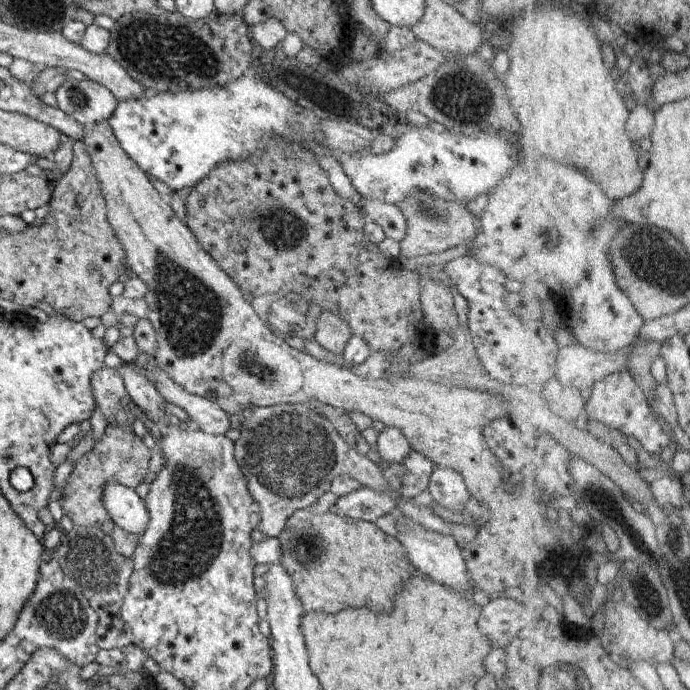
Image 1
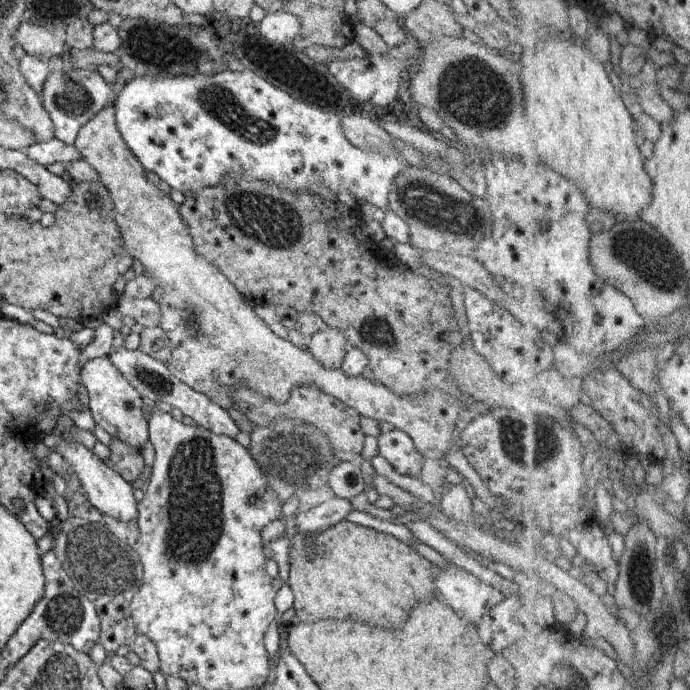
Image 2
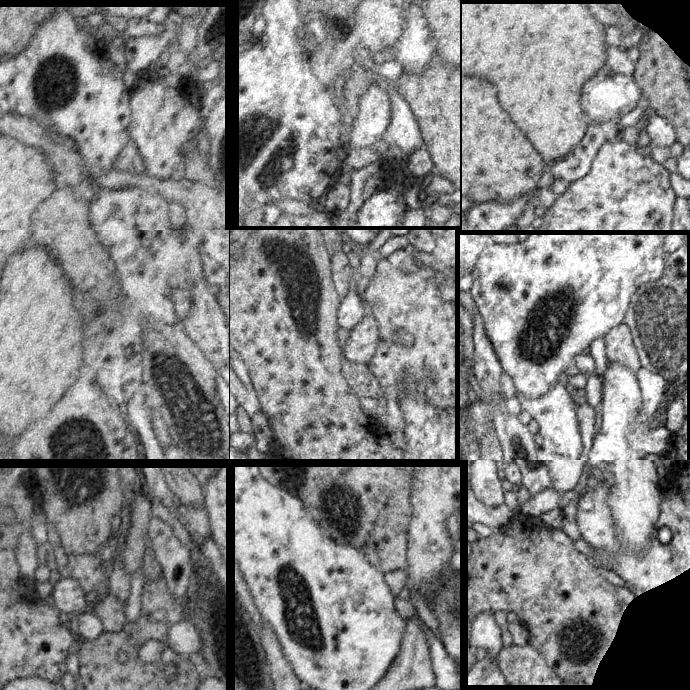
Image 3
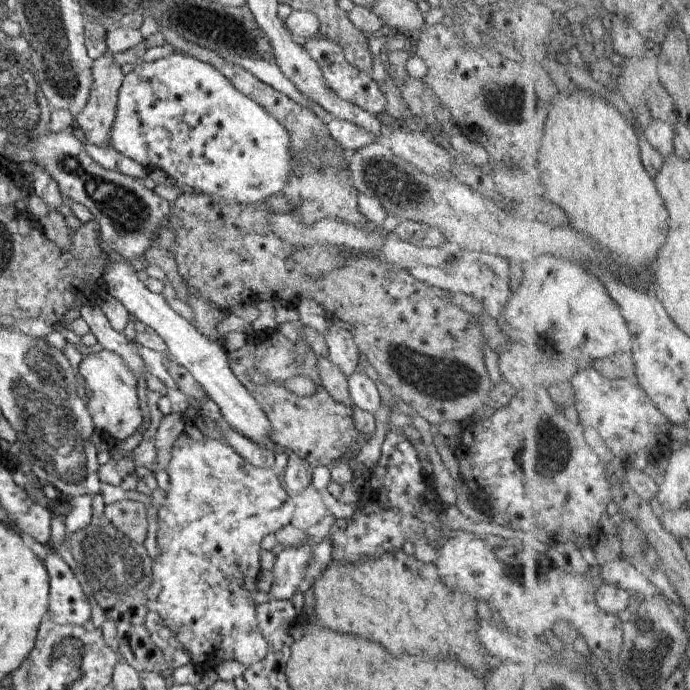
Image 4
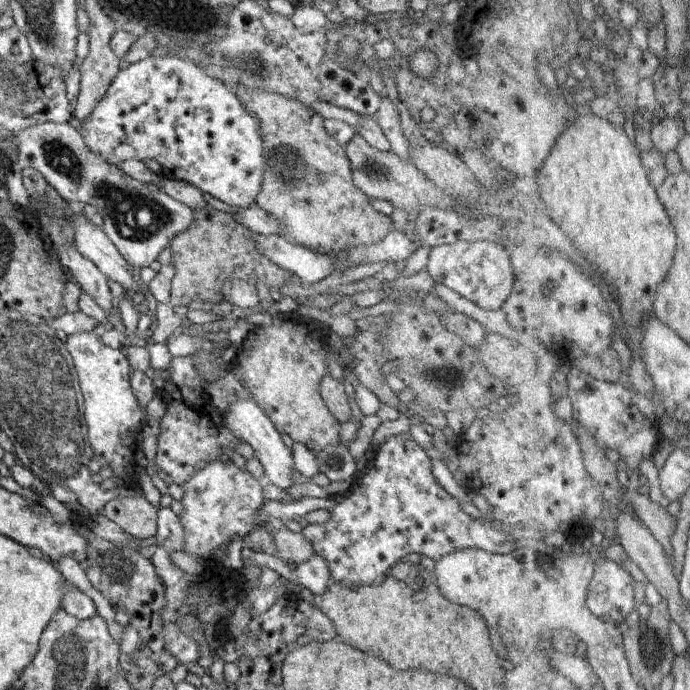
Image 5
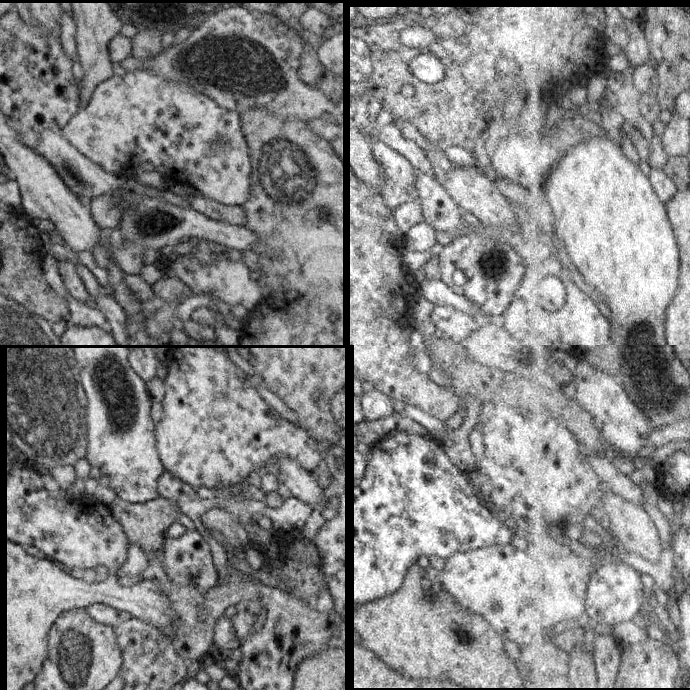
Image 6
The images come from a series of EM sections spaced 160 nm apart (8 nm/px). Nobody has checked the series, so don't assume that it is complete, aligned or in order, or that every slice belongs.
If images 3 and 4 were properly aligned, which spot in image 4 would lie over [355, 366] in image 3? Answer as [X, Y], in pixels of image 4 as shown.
[319, 337]

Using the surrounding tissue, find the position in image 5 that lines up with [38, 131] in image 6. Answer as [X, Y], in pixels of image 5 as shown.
[41, 129]

